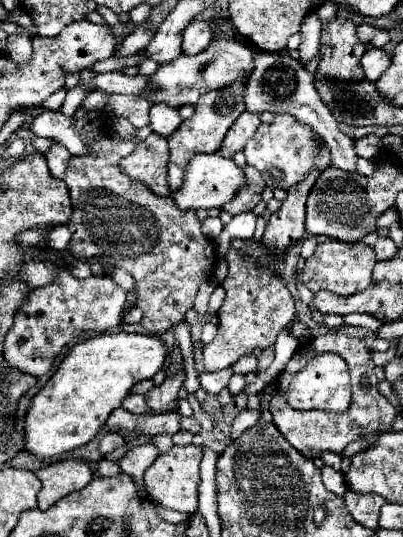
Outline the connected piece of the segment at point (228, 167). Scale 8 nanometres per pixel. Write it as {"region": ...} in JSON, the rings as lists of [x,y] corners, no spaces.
{"region":[[[197,154],[187,164],[185,180],[181,188],[177,188],[177,192],[171,192],[171,198],[181,210],[221,208],[225,202],[229,202],[237,194],[237,190],[243,184],[245,184],[245,174],[231,158],[223,158],[219,154]]]}

